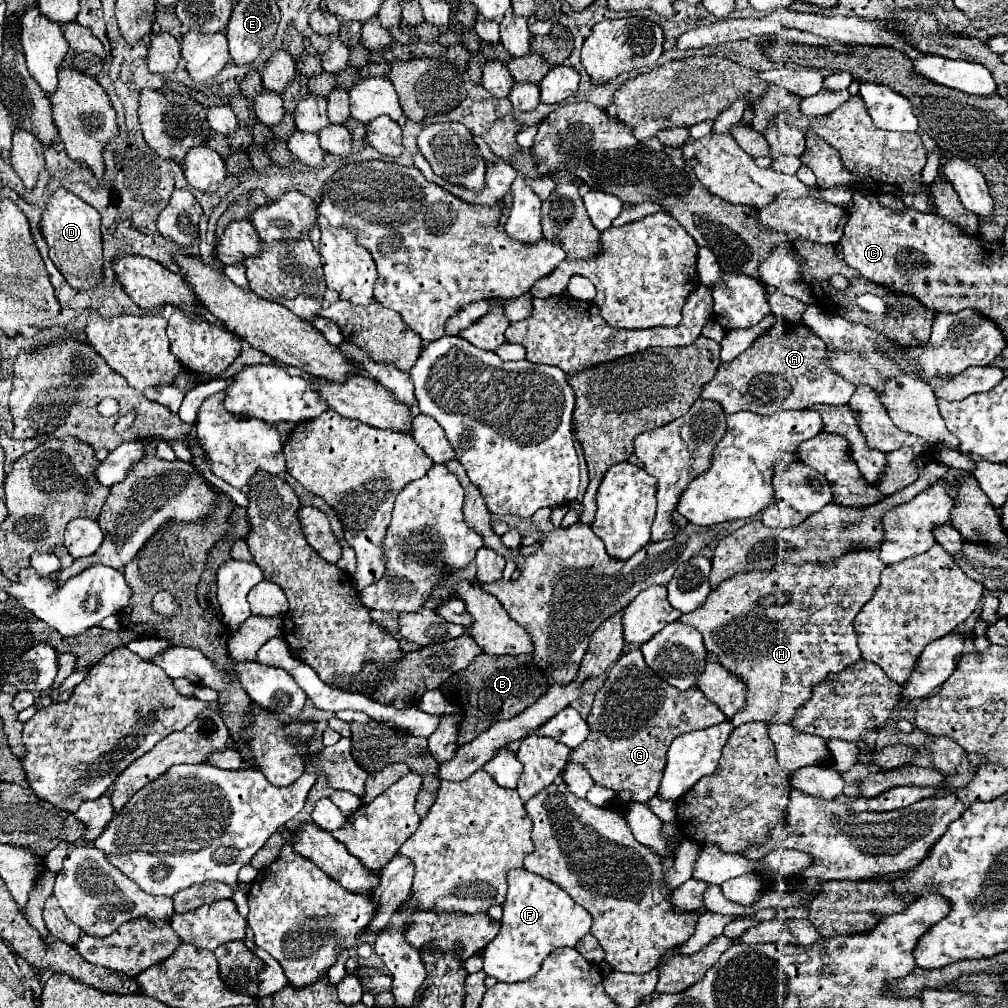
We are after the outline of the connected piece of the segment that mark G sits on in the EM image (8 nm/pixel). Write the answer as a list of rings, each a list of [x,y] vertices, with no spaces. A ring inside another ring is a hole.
[[[631,650],[611,668],[607,682],[597,692],[587,716],[591,728],[583,744],[571,752],[571,762],[583,764],[593,782],[613,792],[629,790],[633,802],[647,802],[657,794],[669,744],[691,730],[721,724],[725,714],[705,698],[699,688],[681,692],[665,684],[643,660],[641,650]],[[687,702],[687,710],[685,710]]]

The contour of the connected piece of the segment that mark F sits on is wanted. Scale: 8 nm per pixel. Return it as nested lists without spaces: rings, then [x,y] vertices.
[[[527,870],[509,872],[509,890],[503,904],[503,922],[497,938],[485,948],[483,970],[499,982],[521,982],[539,972],[541,960],[555,948],[573,948],[591,932],[591,914],[573,902],[557,884]]]

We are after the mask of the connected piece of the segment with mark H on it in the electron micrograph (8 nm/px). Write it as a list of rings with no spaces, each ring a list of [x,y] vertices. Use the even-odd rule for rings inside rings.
[[[851,548],[839,558],[829,562],[783,564],[777,562],[771,570],[739,572],[709,592],[707,600],[689,614],[681,614],[681,622],[697,628],[703,636],[707,652],[717,662],[733,672],[745,686],[745,706],[733,716],[733,724],[745,722],[781,722],[789,724],[797,716],[797,708],[811,698],[815,684],[825,680],[831,672],[841,672],[849,664],[861,660],[853,620],[859,610],[873,598],[879,588],[879,576],[887,568],[879,560],[877,548]]]

